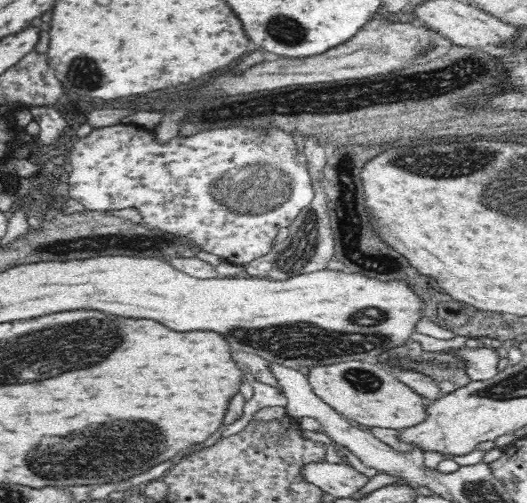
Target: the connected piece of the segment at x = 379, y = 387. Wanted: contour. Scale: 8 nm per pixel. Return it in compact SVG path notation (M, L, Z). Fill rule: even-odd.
M345 361L313 366L309 370L308 381L313 392L339 414L359 424L401 431L419 424L427 416L425 408L429 401L375 361Z

